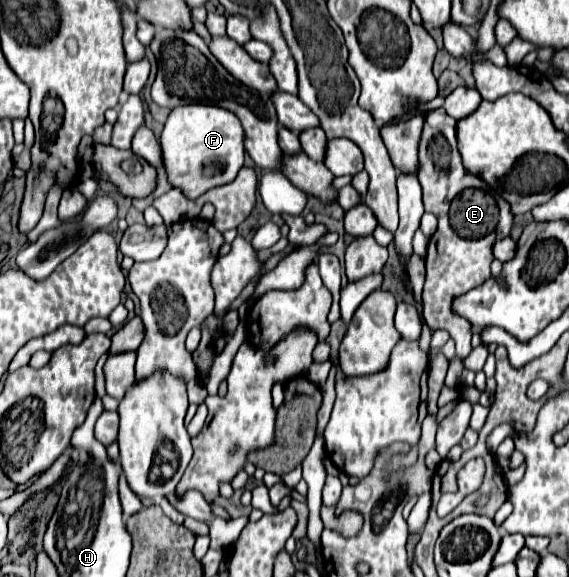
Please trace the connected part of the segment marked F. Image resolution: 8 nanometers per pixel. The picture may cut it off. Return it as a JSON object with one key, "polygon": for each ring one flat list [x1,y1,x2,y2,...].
{"polygon":[[201,102,185,104,183,107,175,107,169,113,169,119,163,127,163,133,159,137,161,149,163,149,163,163,165,171,169,175,169,181,173,187,181,187,187,197,195,199,209,191,211,187,219,187,225,183,231,183,237,177,237,171,243,167,243,157,245,157,245,137,243,137,243,127,237,115,231,111,225,111,215,104,204,104]]}

